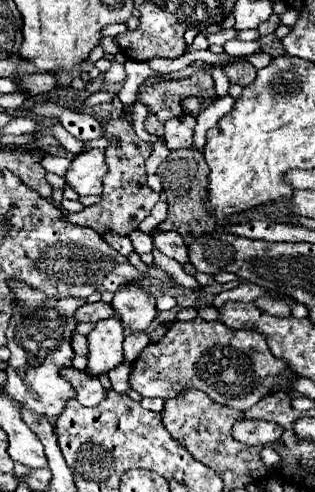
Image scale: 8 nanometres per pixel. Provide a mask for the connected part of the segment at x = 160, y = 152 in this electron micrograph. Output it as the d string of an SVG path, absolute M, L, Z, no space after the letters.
M162 141L158 143L152 143L152 154L145 162L146 174L156 174L158 167L166 160L166 157L170 154L170 150L164 147Z

